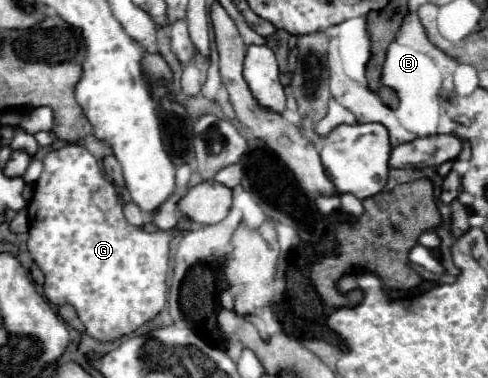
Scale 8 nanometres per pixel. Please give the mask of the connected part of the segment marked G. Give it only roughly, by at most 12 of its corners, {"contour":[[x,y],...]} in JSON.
{"contour":[[79,144],[45,156],[45,298],[115,342],[165,306],[173,230],[139,230]]}

